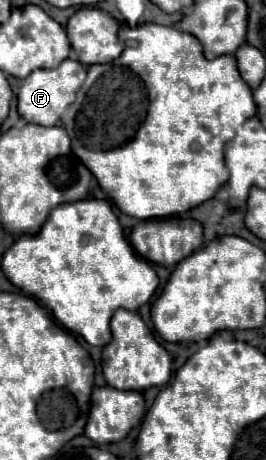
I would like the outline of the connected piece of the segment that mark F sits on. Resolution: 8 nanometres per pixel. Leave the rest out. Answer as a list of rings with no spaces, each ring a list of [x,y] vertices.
[[[65,59],[57,69],[35,69],[27,79],[21,80],[17,93],[19,115],[35,125],[57,125],[59,117],[69,109],[77,97],[77,89],[83,85],[87,67],[75,59]]]

